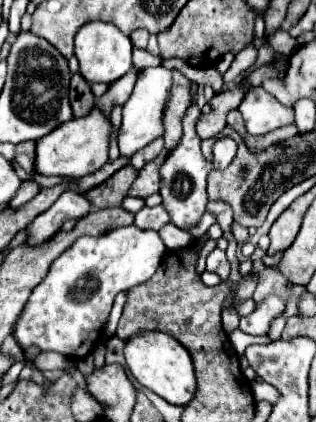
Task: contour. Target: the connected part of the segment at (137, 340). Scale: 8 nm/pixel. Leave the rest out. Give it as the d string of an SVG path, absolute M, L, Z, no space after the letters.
M142 332L132 336L124 348L128 372L148 390L170 404L186 406L196 394L196 370L190 352L172 336L164 332Z

